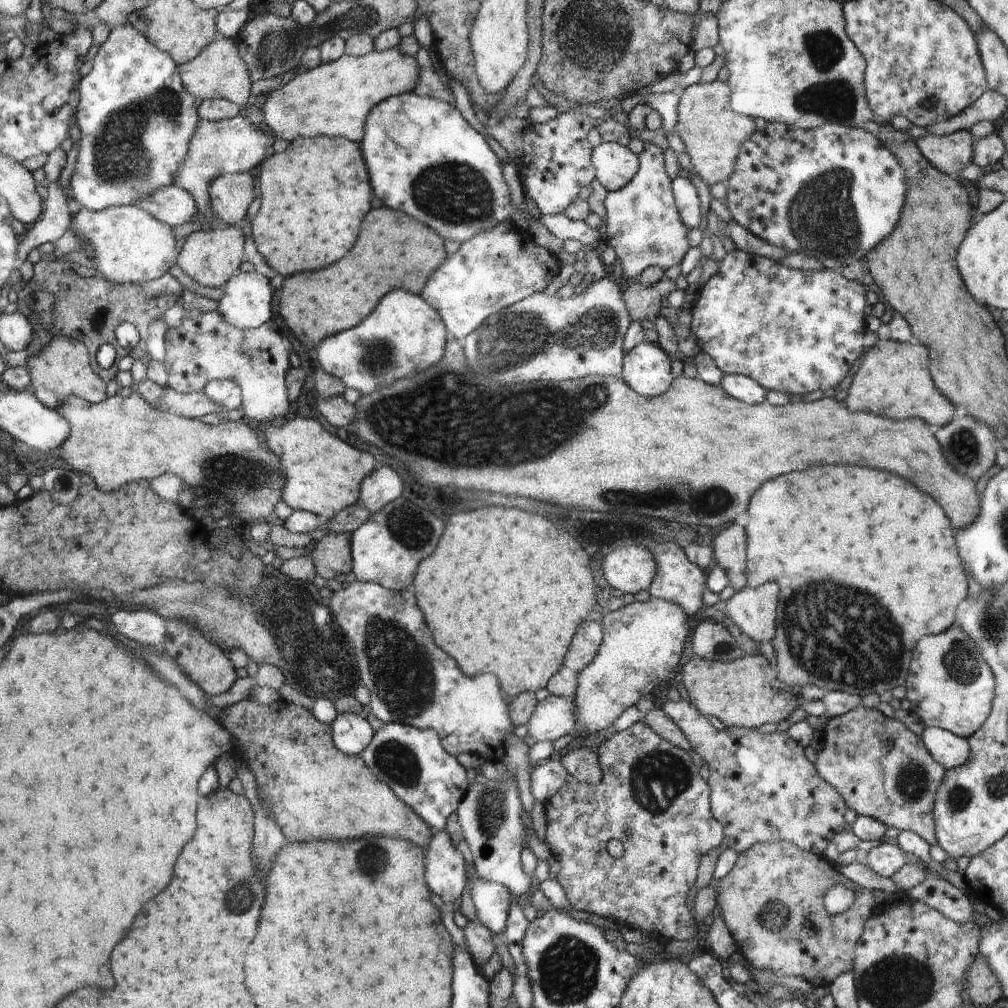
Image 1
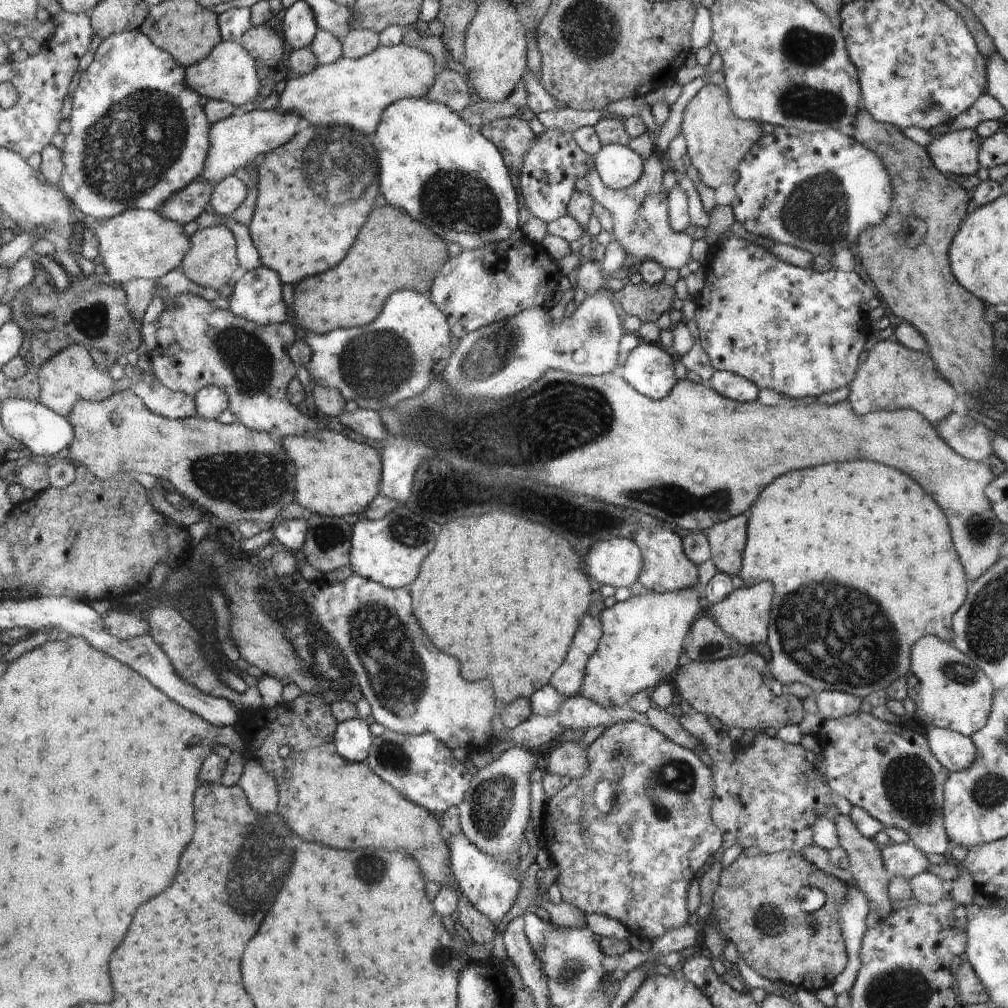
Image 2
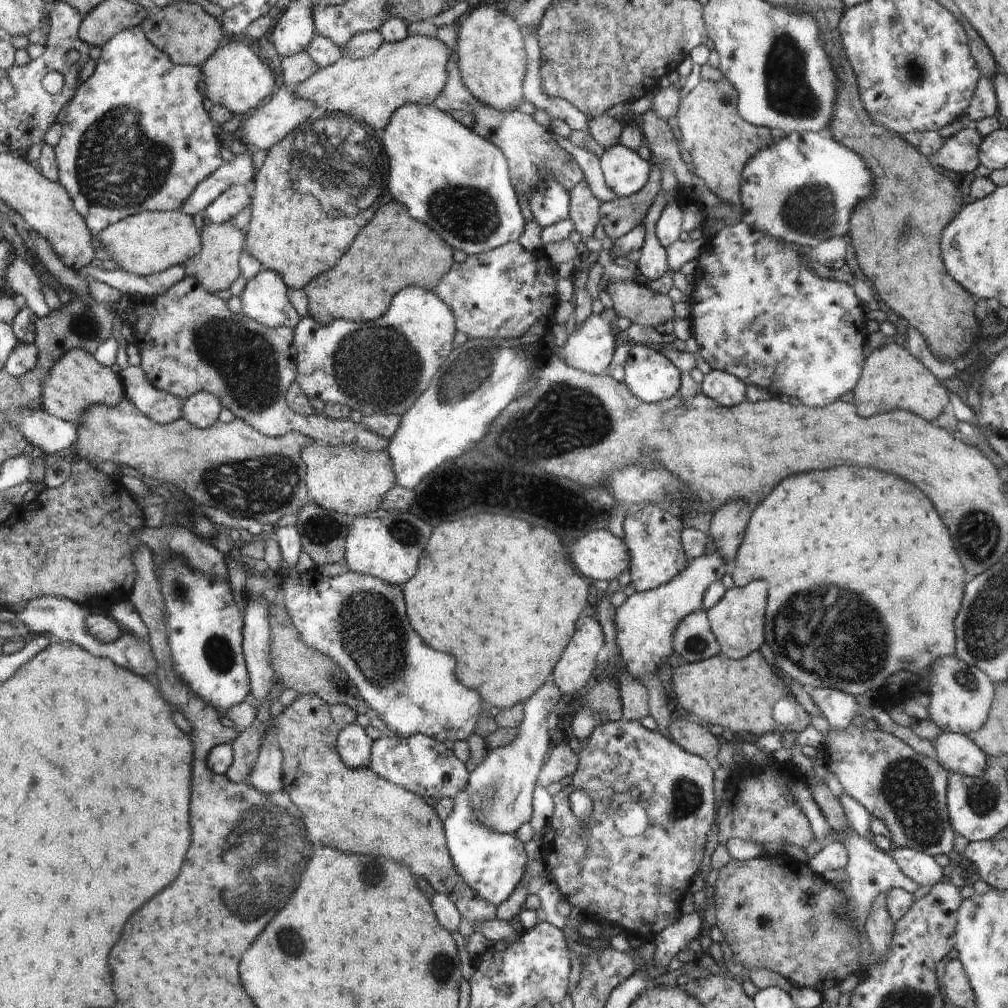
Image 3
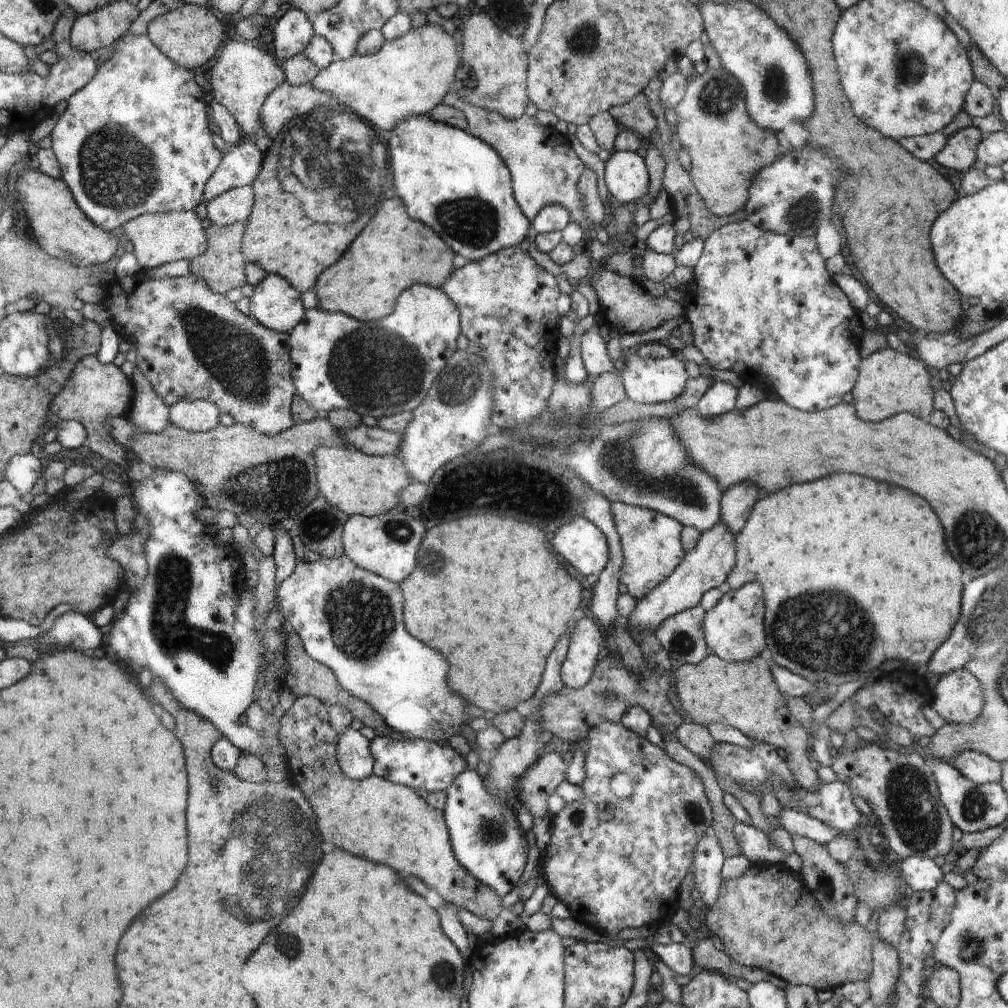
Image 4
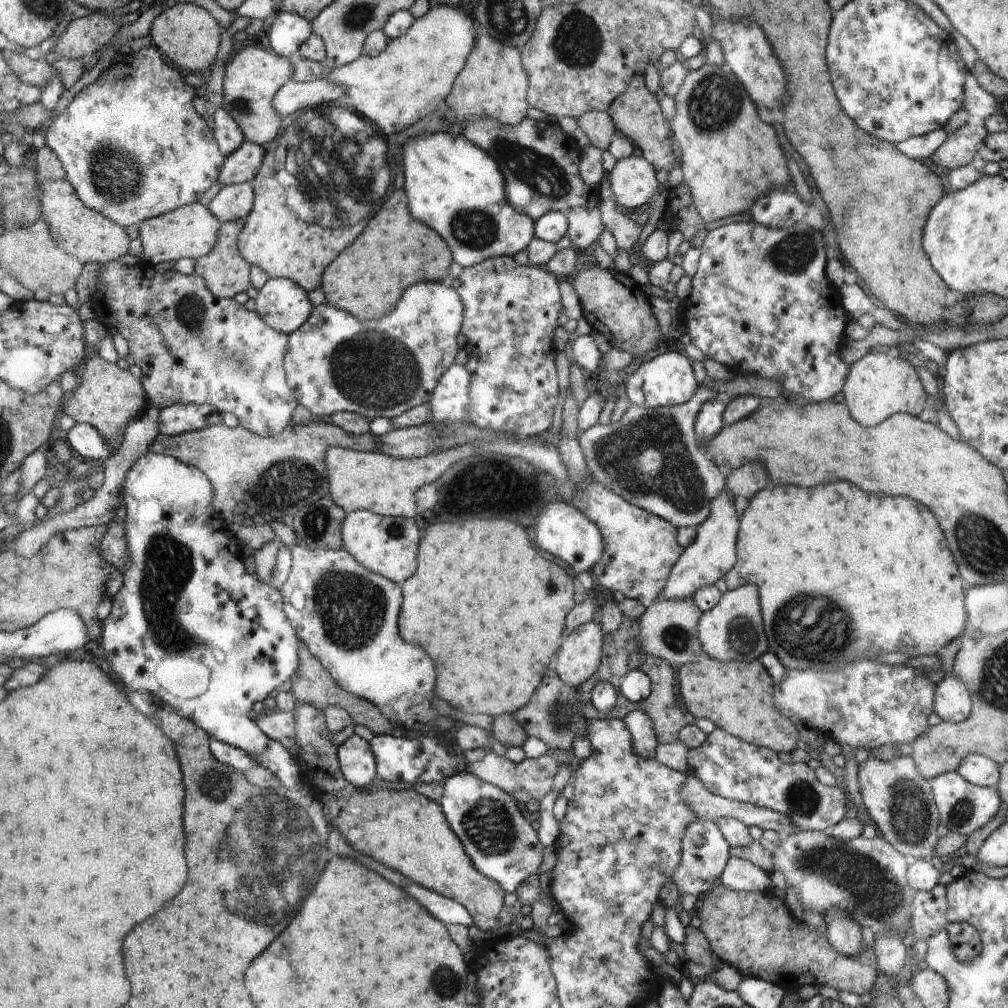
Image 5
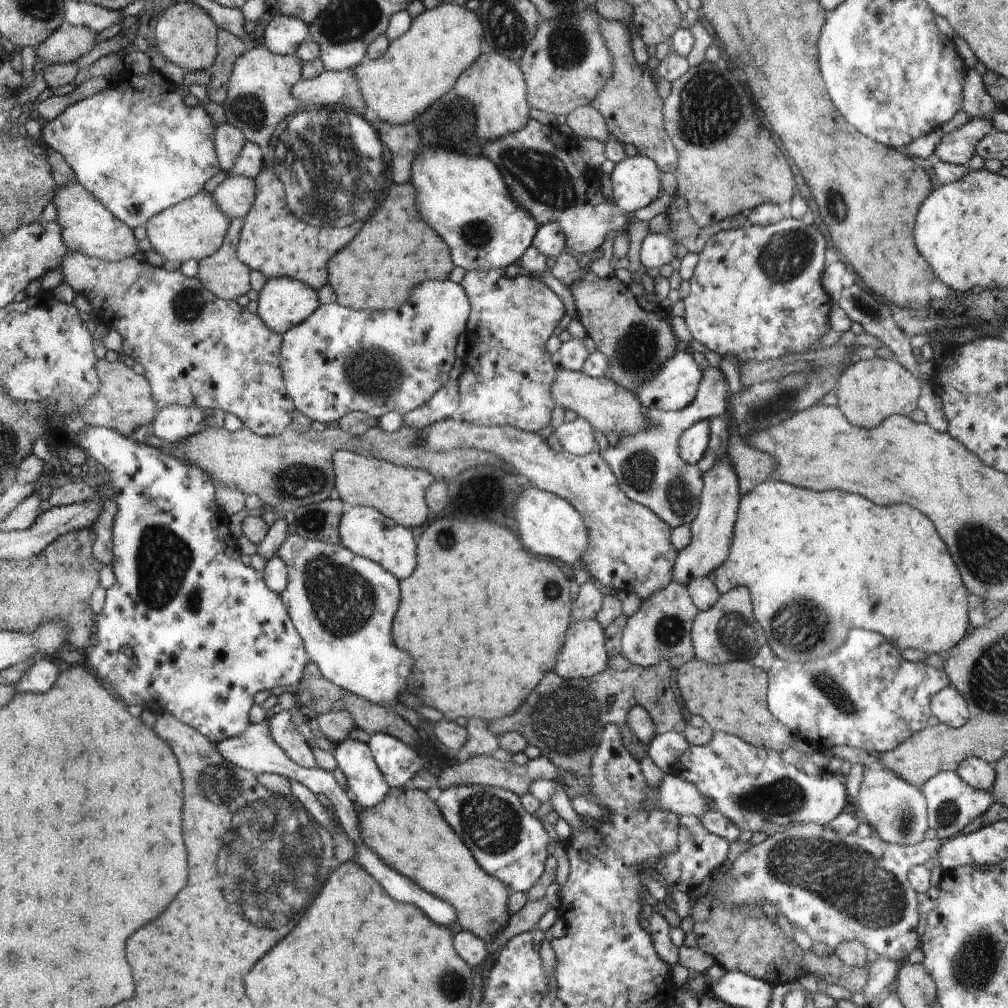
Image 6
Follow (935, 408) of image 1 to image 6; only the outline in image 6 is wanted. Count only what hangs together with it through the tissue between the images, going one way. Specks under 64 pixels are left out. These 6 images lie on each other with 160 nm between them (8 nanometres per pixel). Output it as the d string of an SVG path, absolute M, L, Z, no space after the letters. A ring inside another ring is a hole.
M886 354L872 359L860 359L847 366L836 379L835 391L838 406L844 412L844 416L848 416L850 424L874 428L890 414L908 416L910 412L914 412L918 407L921 385L919 378L907 371L894 357Z

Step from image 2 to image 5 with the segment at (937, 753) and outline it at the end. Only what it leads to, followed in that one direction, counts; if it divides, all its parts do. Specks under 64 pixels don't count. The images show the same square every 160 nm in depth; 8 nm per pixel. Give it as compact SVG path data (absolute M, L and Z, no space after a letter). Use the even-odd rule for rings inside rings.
M980 754L966 756L956 771L963 780L980 787L996 788L999 784L999 766Z

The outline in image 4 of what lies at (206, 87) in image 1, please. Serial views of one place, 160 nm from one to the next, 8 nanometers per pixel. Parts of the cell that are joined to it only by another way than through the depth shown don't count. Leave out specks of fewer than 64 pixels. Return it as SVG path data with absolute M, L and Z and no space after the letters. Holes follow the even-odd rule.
M231 41L222 50L218 63L211 69L210 74L211 92L214 92L212 101L224 105L236 118L239 130L245 139L250 139L250 134L262 128L258 126L258 112L261 112L262 102L285 83L285 72L280 70L280 66L274 62L272 56L250 46L250 42ZM242 120L244 120L244 129L242 129Z

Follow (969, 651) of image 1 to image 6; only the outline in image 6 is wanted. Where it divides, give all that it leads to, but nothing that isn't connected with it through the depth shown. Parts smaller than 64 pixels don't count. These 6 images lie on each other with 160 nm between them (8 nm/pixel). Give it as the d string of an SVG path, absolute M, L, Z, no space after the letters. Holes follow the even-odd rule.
M951 684L945 686L931 698L931 714L940 723L951 727L961 727L969 719L970 708L962 696Z

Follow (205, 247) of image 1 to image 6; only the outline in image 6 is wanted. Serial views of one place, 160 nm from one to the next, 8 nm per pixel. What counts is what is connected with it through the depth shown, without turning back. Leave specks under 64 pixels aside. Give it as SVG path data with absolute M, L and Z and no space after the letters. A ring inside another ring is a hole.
M244 218L231 220L228 235L221 249L213 256L199 261L199 270L196 278L209 289L210 292L213 292L216 296L227 301L235 301L238 296L247 294L251 289L251 282L249 280L251 270L246 264L242 264L242 262L238 260L236 252L244 220Z

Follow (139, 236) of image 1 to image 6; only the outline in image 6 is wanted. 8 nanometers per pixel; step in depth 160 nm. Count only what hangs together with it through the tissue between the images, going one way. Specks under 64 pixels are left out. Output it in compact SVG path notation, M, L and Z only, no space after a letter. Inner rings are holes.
M205 190L198 195L166 208L146 224L148 240L166 261L181 262L200 261L213 256L222 247L229 232L231 219L221 210L212 193Z

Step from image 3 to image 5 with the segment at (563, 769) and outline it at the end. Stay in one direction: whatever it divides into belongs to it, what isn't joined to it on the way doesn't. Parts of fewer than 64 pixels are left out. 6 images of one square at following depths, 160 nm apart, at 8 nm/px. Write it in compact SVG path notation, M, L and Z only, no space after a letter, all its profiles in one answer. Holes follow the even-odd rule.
M487 750L481 760L467 763L463 772L474 774L478 780L497 785L504 792L510 792L510 796L518 802L528 803L530 800L538 802L552 791L554 777L559 772L559 766L556 760L548 754L540 758L526 758L520 763L514 763L505 756L498 756L492 750Z

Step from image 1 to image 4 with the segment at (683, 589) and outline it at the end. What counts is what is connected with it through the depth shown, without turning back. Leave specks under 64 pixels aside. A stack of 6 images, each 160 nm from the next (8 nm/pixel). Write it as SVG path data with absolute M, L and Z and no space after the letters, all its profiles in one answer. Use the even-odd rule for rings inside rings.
M612 503L610 507L623 546L620 582L626 586L630 596L639 599L666 580L682 562L686 553L681 543L684 526L669 516L644 507L624 503Z

